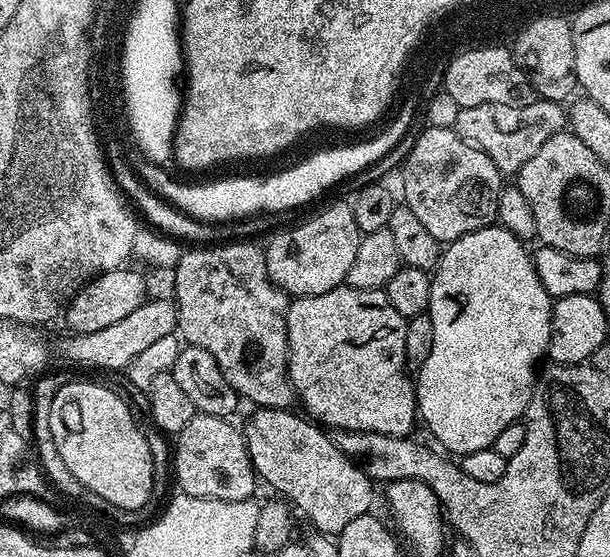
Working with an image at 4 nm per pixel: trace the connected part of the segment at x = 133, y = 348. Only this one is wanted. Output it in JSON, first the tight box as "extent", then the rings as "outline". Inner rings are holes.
{"extent":[61,299,177,370],"outline":[[[147,299],[131,315],[119,319],[119,323],[111,323],[111,327],[103,327],[103,331],[91,331],[69,336],[61,345],[61,353],[69,361],[77,365],[86,365],[89,369],[121,369],[128,370],[133,360],[148,349],[156,349],[177,329],[177,306],[172,300],[153,301]]]}

